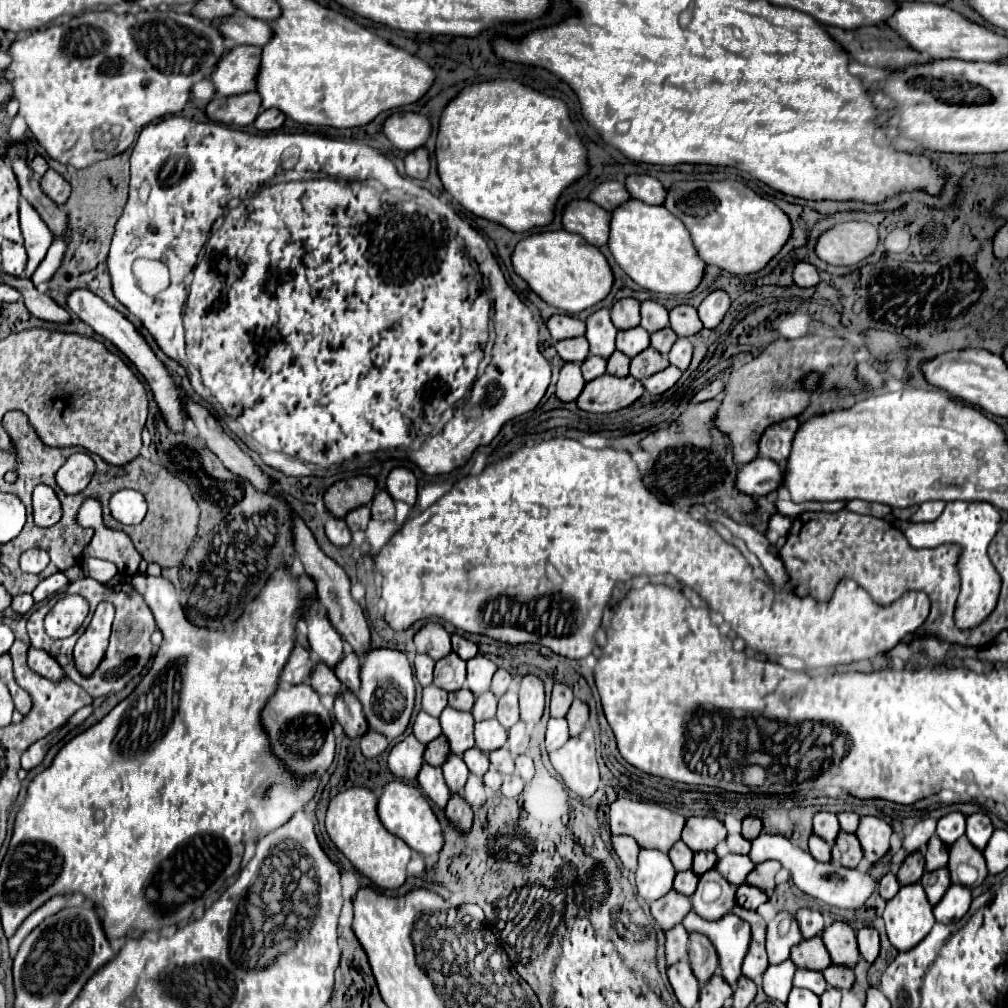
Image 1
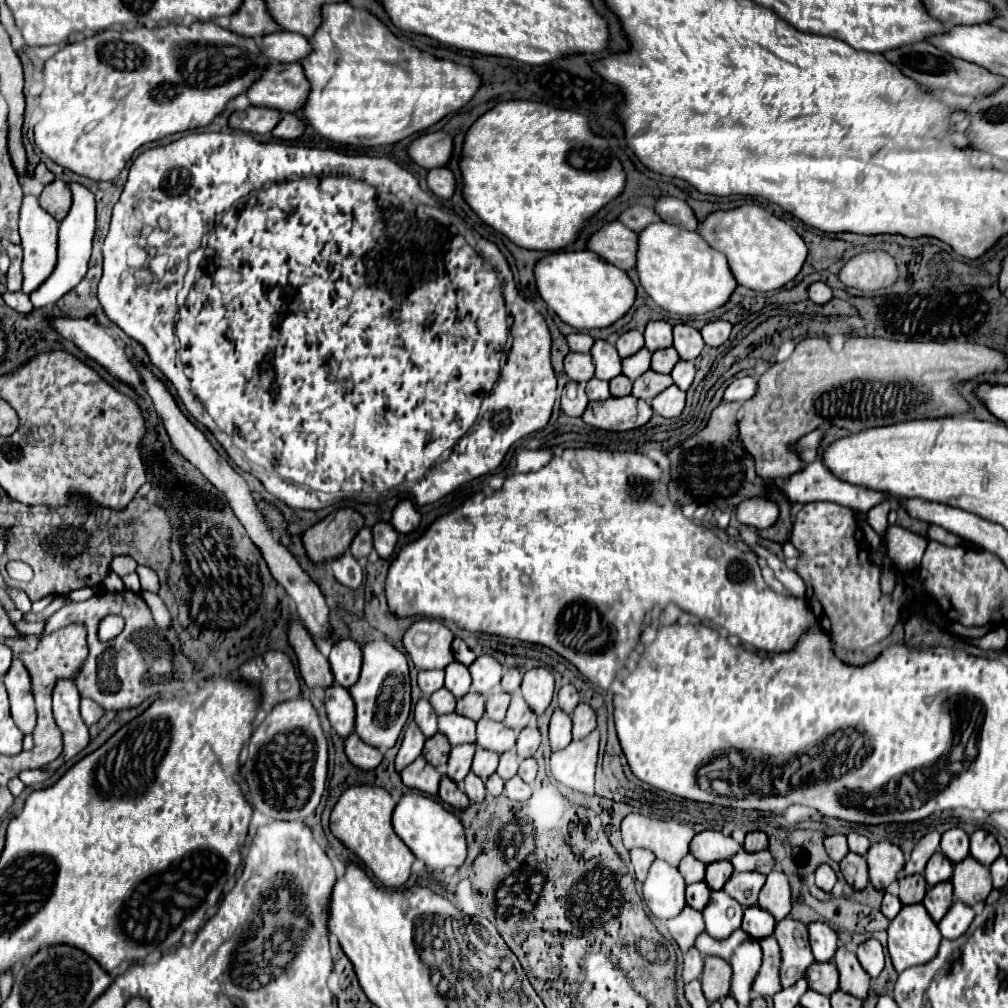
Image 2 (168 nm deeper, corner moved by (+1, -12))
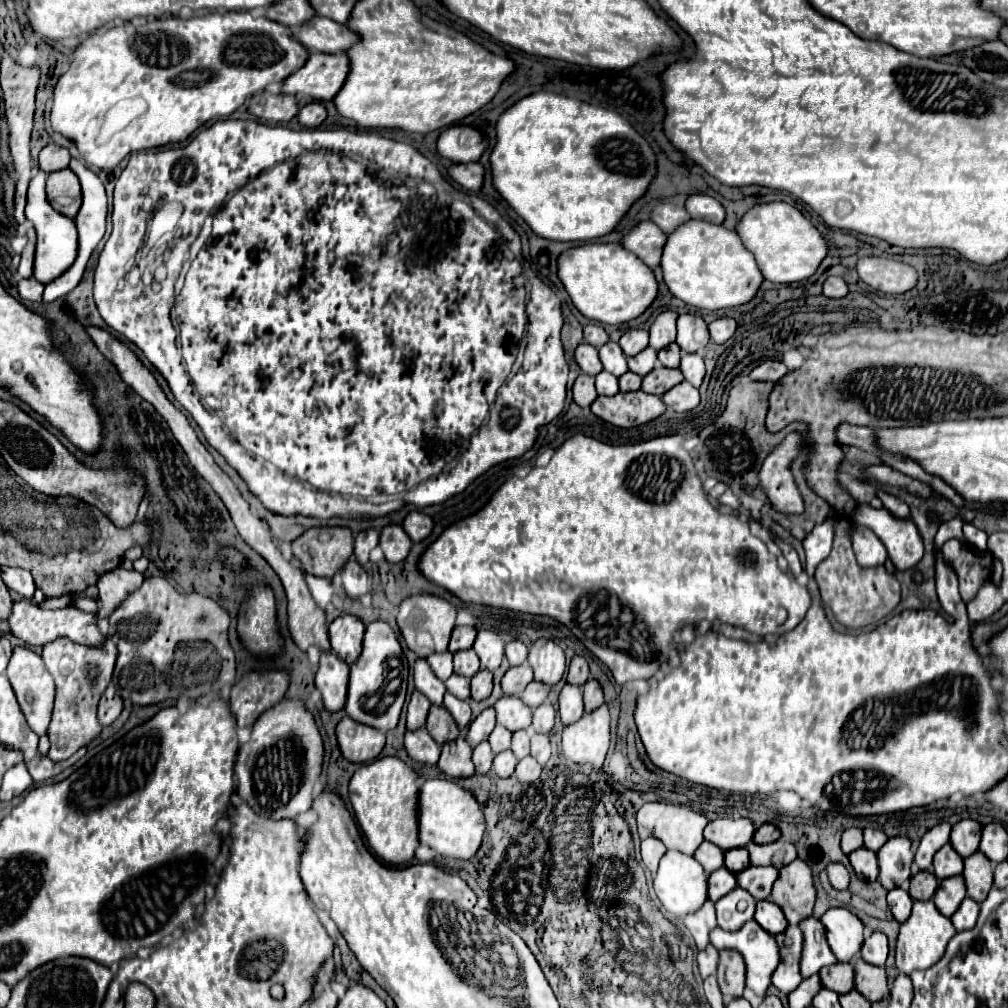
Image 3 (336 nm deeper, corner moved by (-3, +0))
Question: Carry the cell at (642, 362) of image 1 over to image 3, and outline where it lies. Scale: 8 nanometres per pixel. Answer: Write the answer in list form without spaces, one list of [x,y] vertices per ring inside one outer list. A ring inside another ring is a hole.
[[[657,364],[645,378],[643,378],[643,386],[641,390],[647,394],[655,394],[655,396],[663,396],[665,392],[669,392],[673,386],[681,384],[685,378],[681,374],[681,370],[667,370],[661,364]]]

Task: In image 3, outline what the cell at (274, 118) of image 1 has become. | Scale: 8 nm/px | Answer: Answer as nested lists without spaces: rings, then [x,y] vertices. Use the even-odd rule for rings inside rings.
[[[311,102],[299,110],[299,124],[305,128],[317,128],[327,118],[327,110],[321,102]]]

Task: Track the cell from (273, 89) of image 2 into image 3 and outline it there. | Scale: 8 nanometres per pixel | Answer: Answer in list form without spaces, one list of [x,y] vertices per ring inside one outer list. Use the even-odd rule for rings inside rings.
[[[311,54],[303,68],[283,82],[285,94],[305,94],[313,100],[333,100],[347,80],[347,54]]]

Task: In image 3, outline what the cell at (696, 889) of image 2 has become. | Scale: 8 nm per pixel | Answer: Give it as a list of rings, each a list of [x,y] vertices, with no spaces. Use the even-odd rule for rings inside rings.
[[[719,868],[717,872],[711,872],[709,876],[709,900],[717,902],[725,894],[729,894],[733,888],[737,888],[737,880],[733,872],[727,872],[727,868]]]

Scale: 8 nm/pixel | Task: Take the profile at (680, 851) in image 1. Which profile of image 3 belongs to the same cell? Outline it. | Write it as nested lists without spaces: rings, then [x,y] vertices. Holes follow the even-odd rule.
[[[703,842],[697,852],[695,852],[695,858],[705,866],[705,870],[711,874],[715,870],[719,870],[723,866],[723,856],[725,856],[725,850],[719,850],[715,844],[711,842]]]

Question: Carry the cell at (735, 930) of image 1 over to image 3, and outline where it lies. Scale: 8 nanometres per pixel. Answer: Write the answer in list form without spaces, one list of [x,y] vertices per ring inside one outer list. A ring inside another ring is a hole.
[[[751,920],[735,932],[715,928],[715,932],[711,932],[711,944],[717,950],[727,948],[741,952],[747,964],[747,988],[765,996],[771,986],[771,976],[779,966],[779,946],[769,932],[763,932],[763,928]]]

